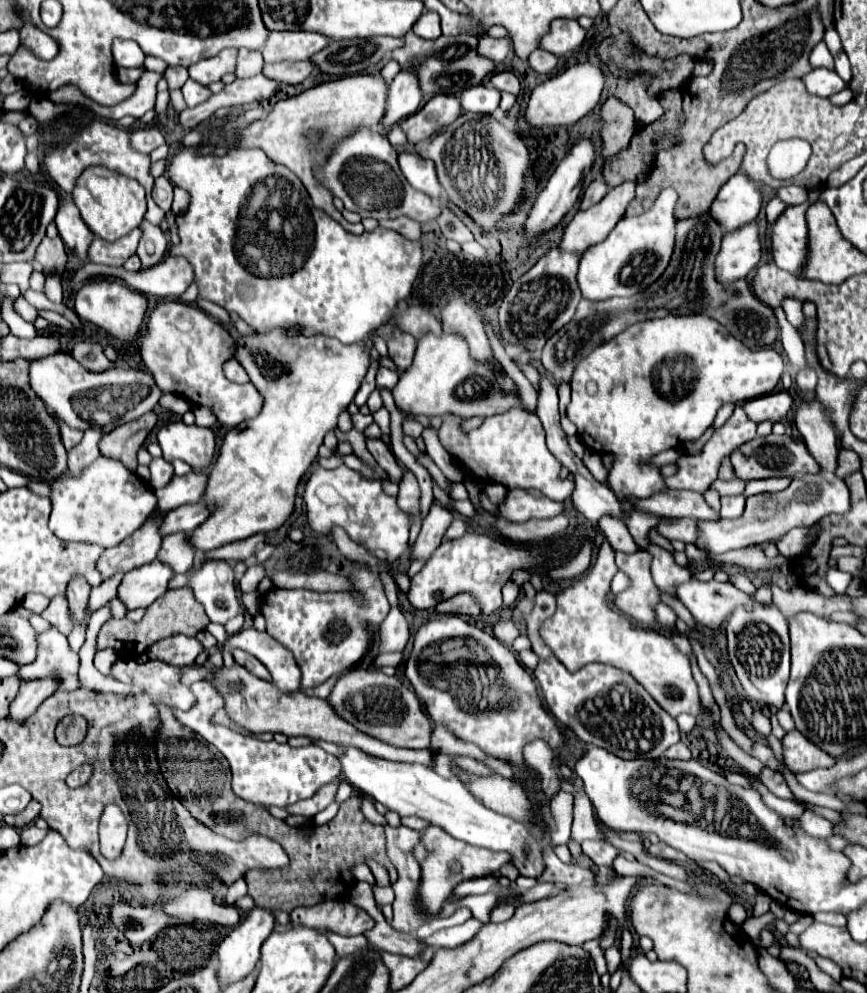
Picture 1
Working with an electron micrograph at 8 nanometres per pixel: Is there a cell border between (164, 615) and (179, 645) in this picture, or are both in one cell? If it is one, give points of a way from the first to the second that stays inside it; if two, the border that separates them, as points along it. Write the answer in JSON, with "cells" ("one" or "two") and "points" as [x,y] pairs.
{"cells":"two","points":[[146,652],[157,641],[162,641],[167,637],[175,635],[196,637]]}

